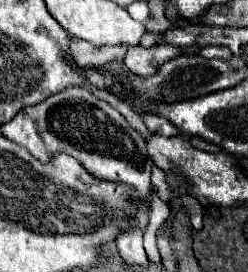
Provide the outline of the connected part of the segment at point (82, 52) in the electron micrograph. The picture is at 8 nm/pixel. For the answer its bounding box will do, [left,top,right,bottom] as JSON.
[71,39,129,65]

